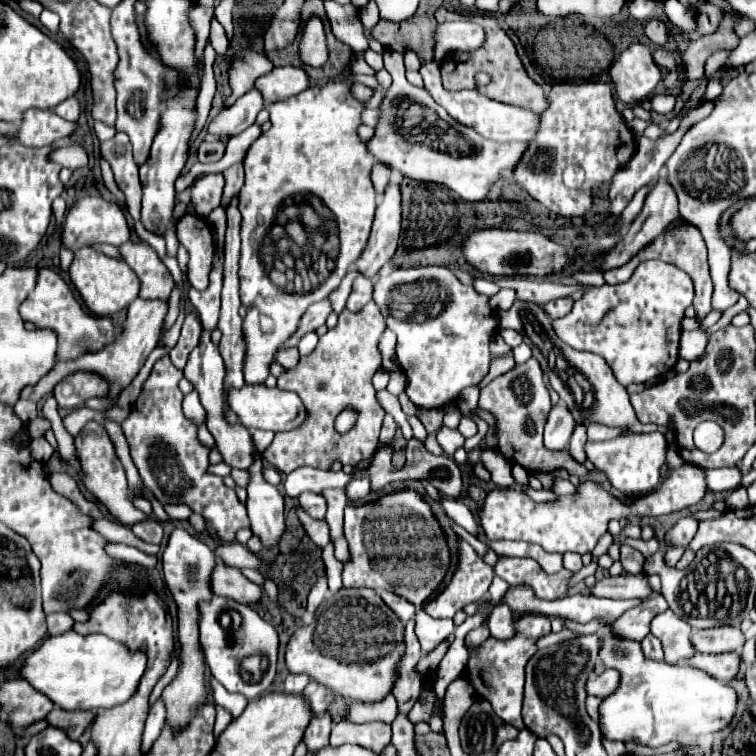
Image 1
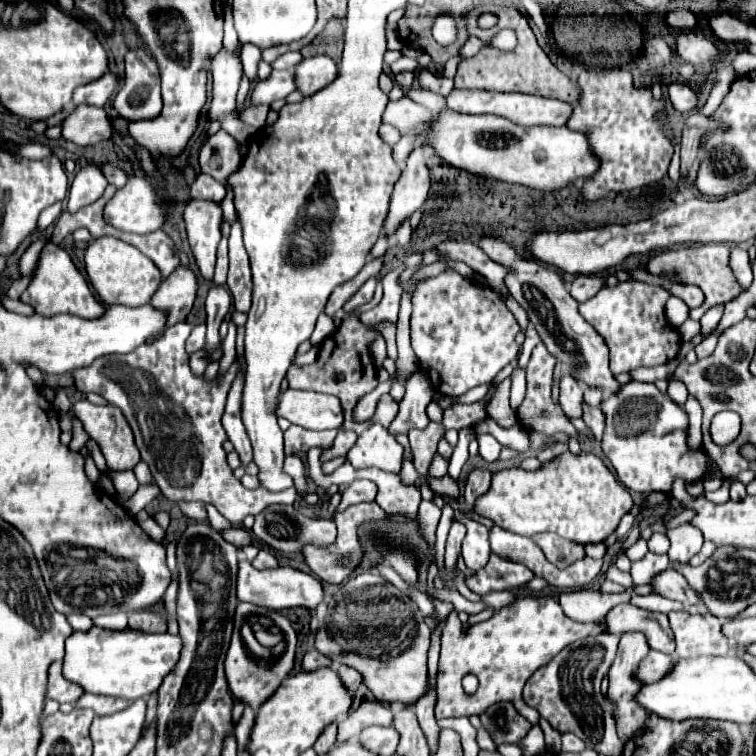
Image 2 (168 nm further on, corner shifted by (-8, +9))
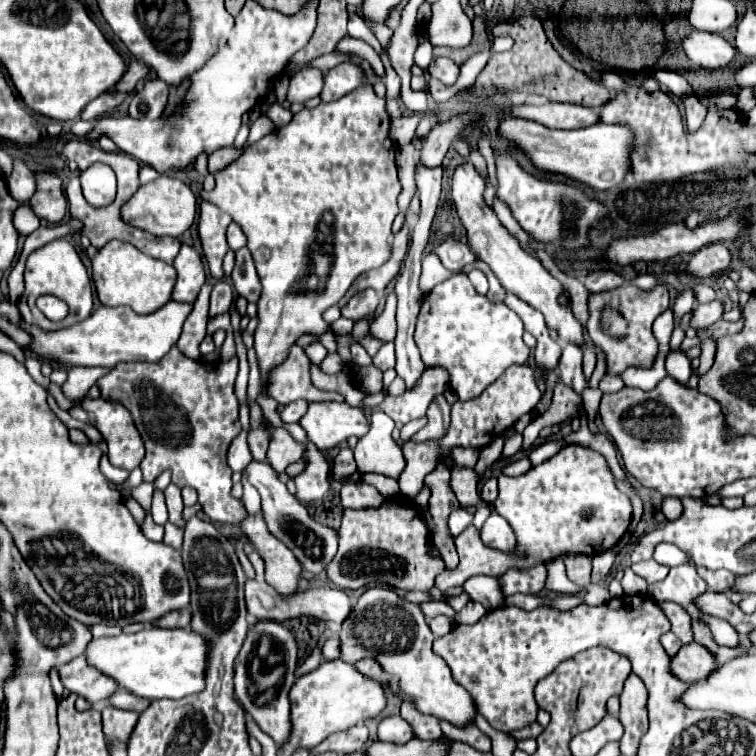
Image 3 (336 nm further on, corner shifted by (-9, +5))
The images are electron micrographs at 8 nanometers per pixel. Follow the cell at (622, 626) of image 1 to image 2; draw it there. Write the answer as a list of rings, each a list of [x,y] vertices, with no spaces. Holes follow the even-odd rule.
[[[626,632],[620,638],[620,646],[618,646],[618,656],[610,668],[610,688],[608,688],[608,700],[614,704],[614,718],[618,724],[618,736],[622,740],[622,744],[626,744],[626,740],[630,740],[646,722],[648,714],[646,710],[634,700],[634,696],[638,694],[638,688],[642,688],[642,682],[636,678],[636,670],[638,664],[642,662],[642,658],[646,658],[650,652],[646,638],[640,632]]]

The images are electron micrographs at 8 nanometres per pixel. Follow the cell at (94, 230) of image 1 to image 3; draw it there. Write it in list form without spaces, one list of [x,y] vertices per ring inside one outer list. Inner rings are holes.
[[[159,176],[157,180],[141,186],[123,206],[121,206],[121,218],[153,236],[181,236],[195,220],[197,214],[197,198],[195,192],[185,184],[183,180],[171,178],[171,176]]]

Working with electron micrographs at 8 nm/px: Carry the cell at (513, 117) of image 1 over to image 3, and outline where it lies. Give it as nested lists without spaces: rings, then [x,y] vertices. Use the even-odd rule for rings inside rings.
[[[521,104],[511,108],[511,116],[523,118],[523,120],[533,120],[539,122],[547,128],[563,128],[563,130],[573,130],[573,128],[585,128],[591,126],[599,120],[597,110],[585,108],[585,106],[575,106],[575,104]]]

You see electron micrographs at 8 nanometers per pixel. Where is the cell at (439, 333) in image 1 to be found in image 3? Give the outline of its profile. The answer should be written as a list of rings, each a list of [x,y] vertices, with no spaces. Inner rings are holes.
[[[465,274],[435,286],[423,300],[417,316],[415,342],[425,366],[441,366],[449,372],[449,388],[459,400],[473,400],[493,384],[511,364],[525,364],[529,348],[521,340],[523,322],[501,302],[489,302],[471,286]]]

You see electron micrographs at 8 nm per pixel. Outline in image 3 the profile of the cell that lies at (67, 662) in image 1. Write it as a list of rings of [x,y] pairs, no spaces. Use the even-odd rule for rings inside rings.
[[[145,628],[137,634],[119,634],[107,638],[93,638],[87,644],[87,662],[101,674],[113,678],[119,688],[147,698],[183,698],[203,690],[207,646],[203,638],[191,630]]]

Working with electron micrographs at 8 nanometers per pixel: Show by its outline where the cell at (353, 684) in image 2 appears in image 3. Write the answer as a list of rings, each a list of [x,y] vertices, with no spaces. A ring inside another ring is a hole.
[[[361,660],[361,662],[357,662],[355,664],[355,668],[363,674],[363,676],[367,676],[367,678],[373,678],[373,680],[385,680],[385,676],[383,676],[383,670],[379,668],[379,664],[375,664],[375,660]]]

